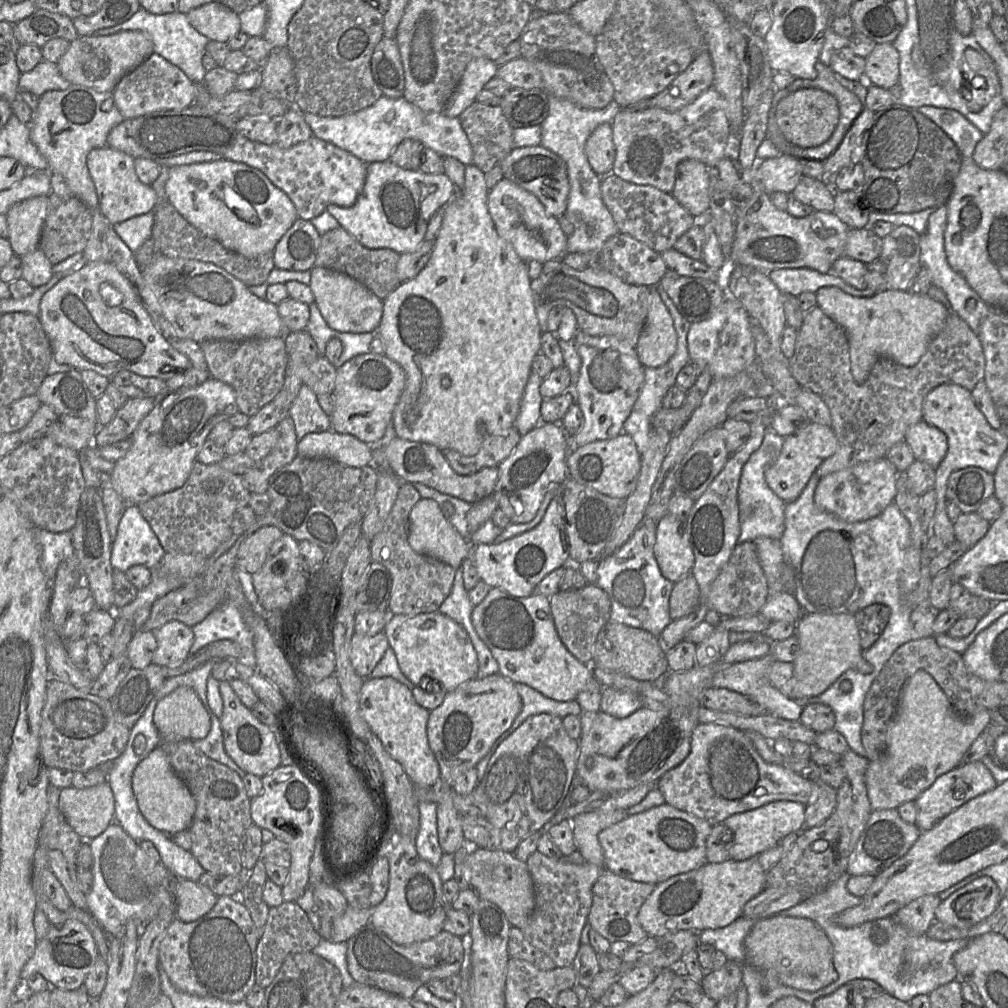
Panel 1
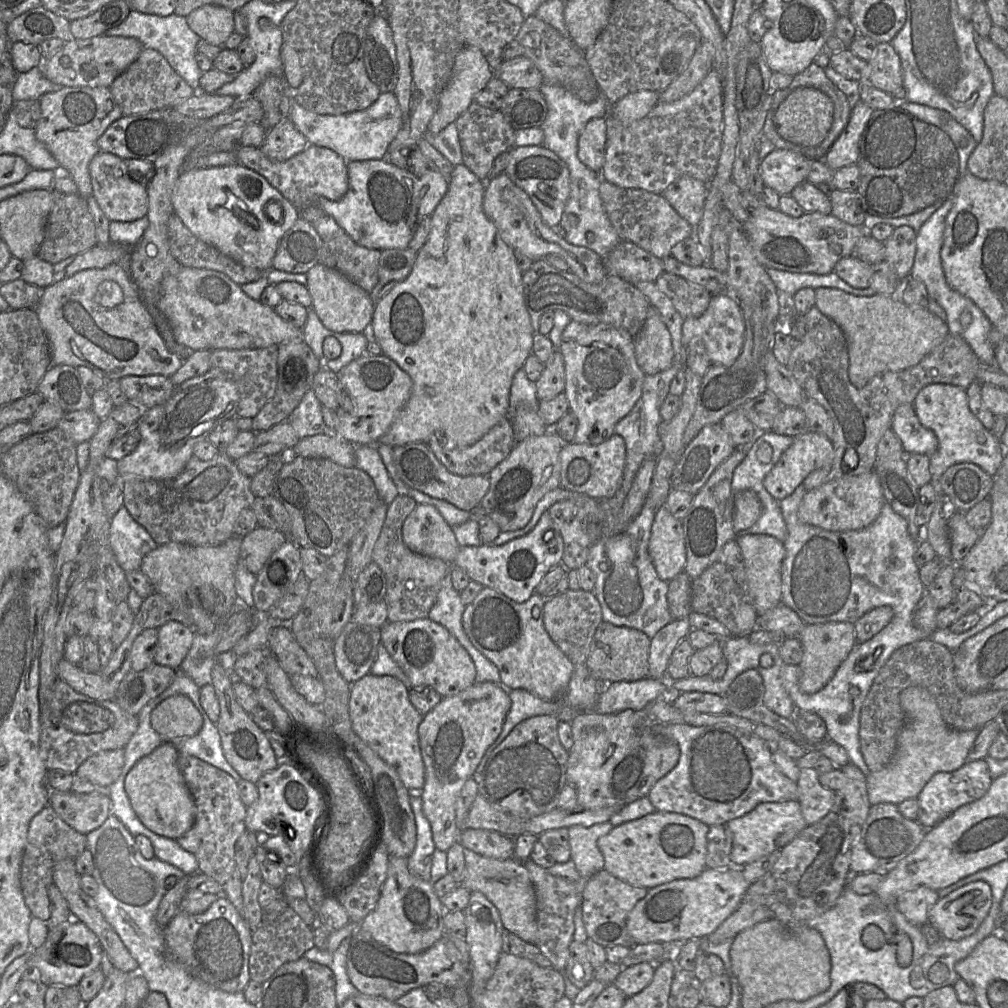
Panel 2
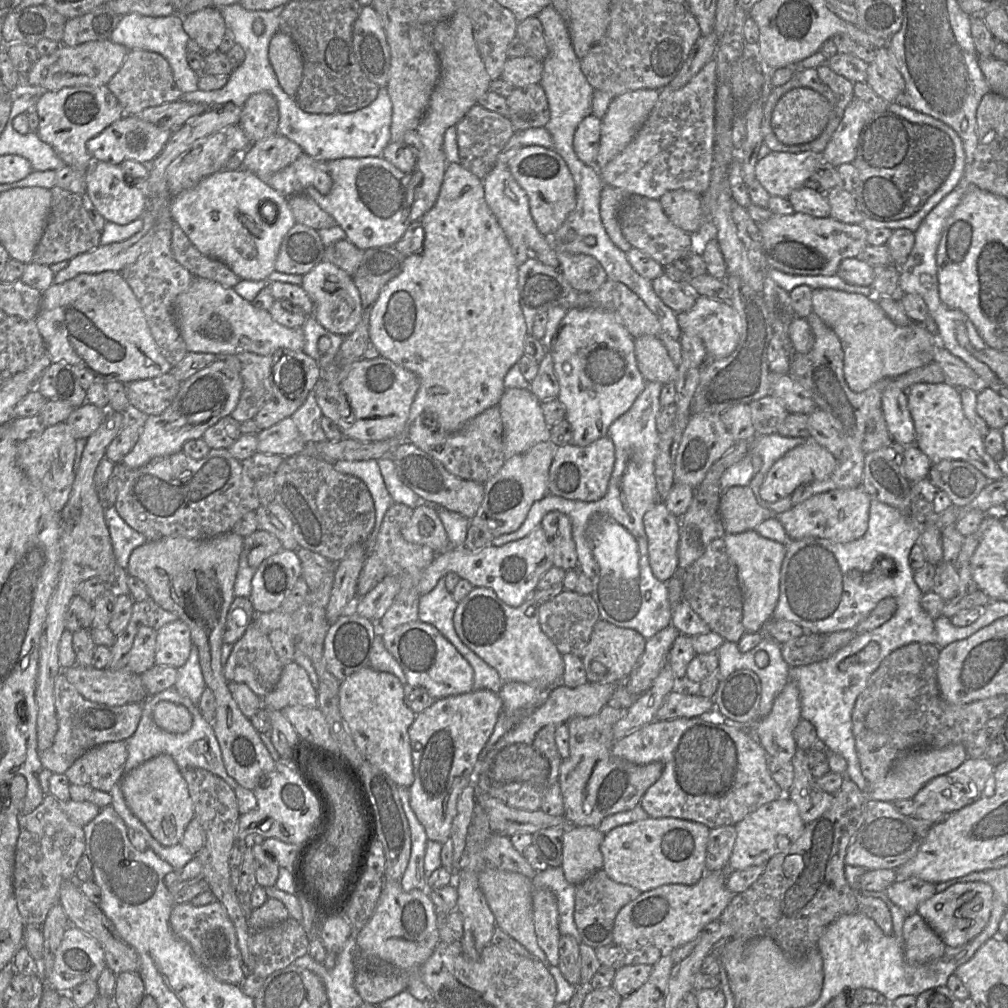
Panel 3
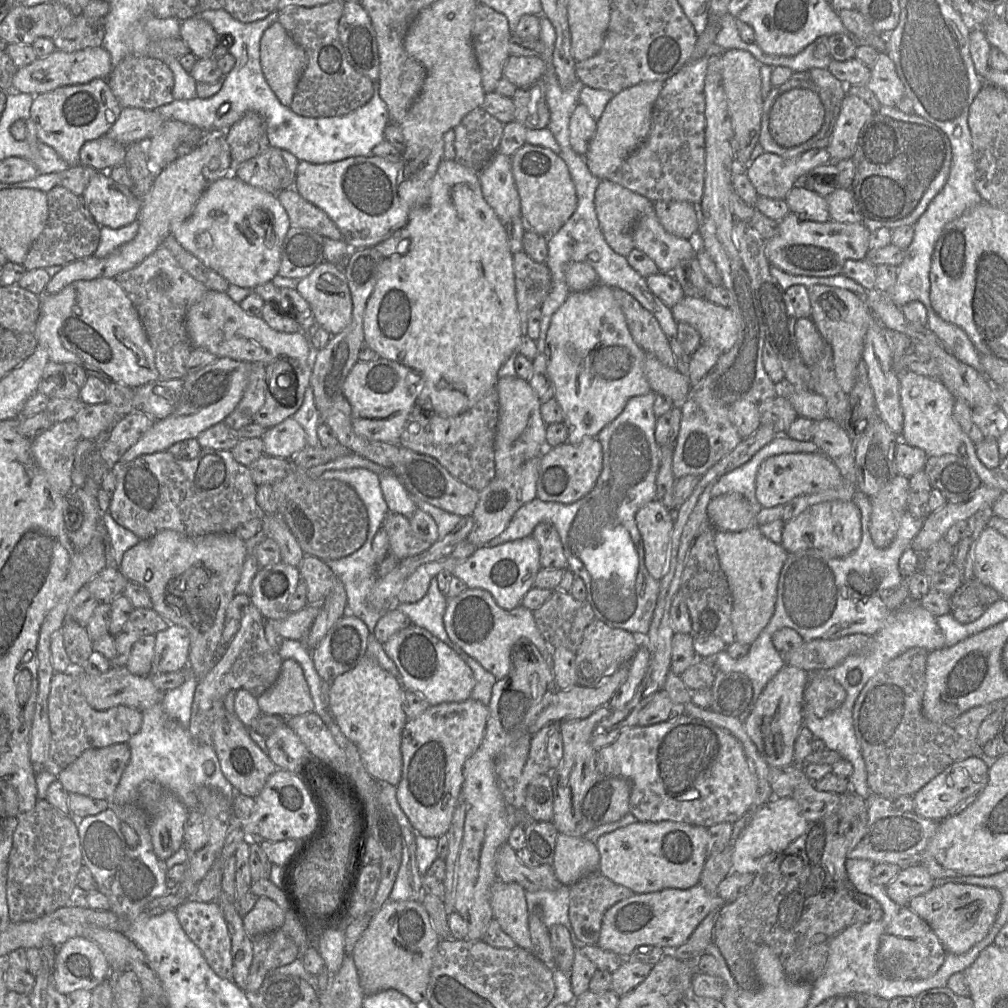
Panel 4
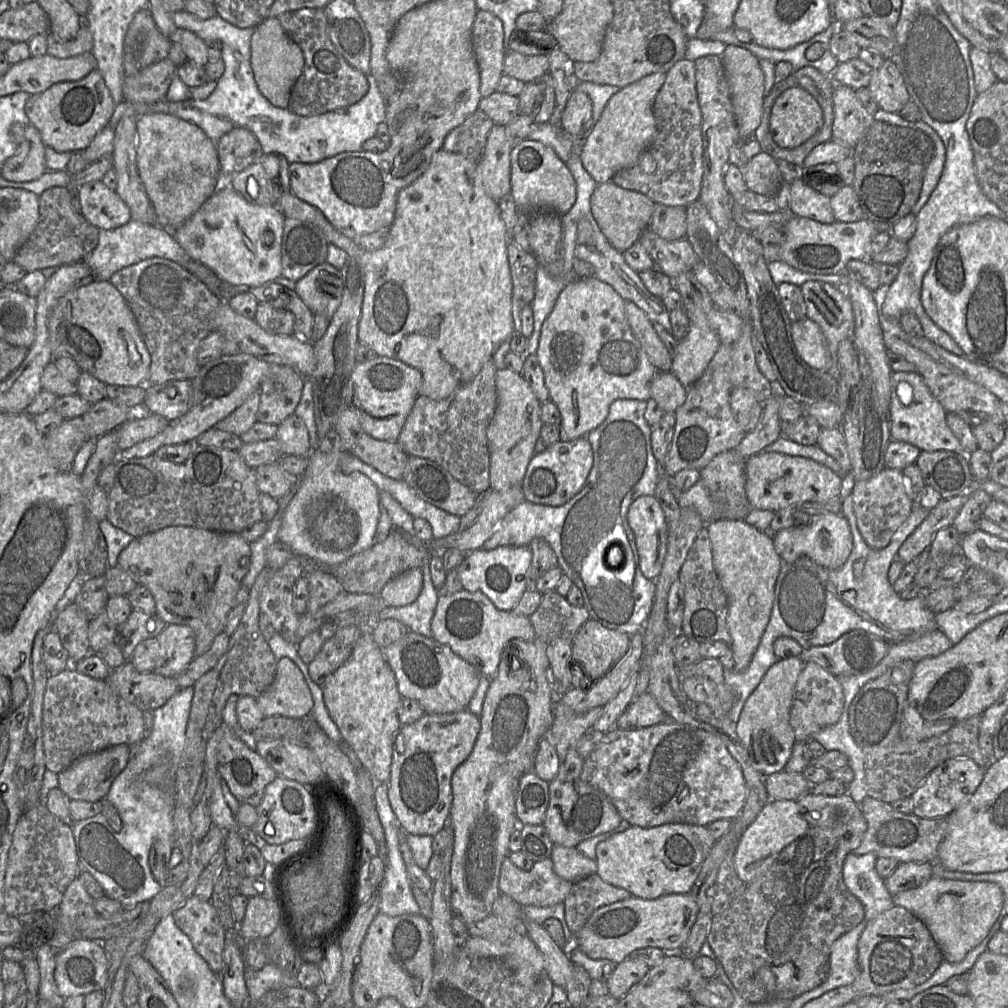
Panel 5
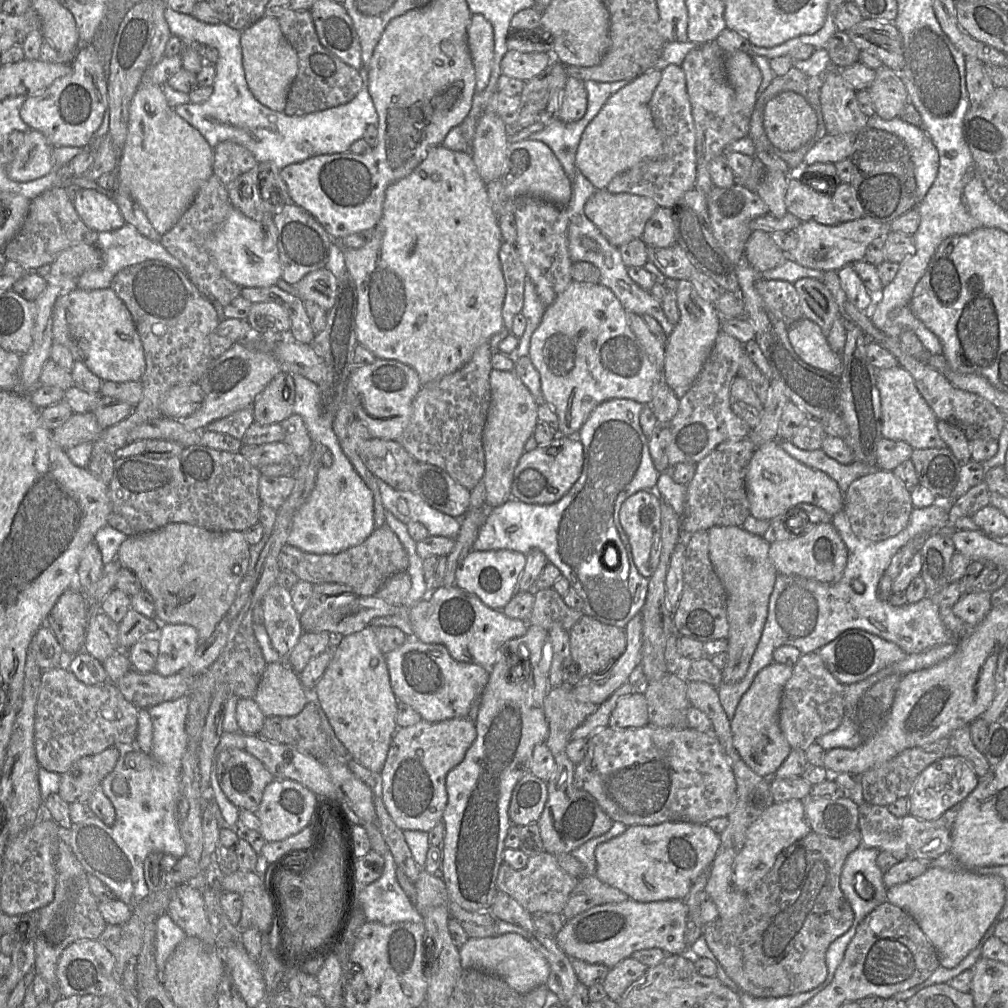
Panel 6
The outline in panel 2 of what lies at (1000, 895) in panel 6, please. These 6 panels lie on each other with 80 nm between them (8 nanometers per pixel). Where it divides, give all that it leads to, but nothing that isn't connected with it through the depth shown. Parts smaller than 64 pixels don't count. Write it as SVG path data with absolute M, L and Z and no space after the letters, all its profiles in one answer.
M985 881L962 886L929 909L928 923L942 938L961 940L977 931L992 906L992 890Z

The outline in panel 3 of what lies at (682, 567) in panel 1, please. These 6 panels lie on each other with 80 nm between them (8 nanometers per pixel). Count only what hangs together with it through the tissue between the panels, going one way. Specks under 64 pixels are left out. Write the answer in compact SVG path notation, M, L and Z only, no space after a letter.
M658 501L645 513L643 523L652 573L658 580L667 582L679 564L679 518Z

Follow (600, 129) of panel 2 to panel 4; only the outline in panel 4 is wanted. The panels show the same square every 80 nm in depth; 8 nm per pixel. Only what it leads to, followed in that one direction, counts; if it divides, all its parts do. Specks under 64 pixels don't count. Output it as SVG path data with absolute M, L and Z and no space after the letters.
M579 102L569 122L570 144L578 155L584 157L595 135L596 128L597 121L592 118L587 107Z

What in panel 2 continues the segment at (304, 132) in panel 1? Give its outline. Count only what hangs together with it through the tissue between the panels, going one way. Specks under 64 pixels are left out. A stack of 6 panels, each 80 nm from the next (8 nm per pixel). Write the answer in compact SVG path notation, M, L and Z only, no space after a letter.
M288 118L268 130L261 151L271 160L286 161L302 152L308 141Z

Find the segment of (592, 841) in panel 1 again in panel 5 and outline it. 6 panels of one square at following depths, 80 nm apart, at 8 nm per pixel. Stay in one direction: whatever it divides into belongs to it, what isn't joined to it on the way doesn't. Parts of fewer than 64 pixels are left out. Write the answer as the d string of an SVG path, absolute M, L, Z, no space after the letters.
M554 845L551 853L554 872L571 883L577 882L597 871L596 860L579 852L576 847Z

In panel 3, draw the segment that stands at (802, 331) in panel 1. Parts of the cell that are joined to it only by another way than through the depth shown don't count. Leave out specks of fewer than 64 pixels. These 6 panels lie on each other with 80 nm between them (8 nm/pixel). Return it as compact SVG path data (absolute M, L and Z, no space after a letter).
M813 311L805 318L814 335L814 344L808 353L794 352L790 360L789 375L799 382L812 396L817 408L828 414L833 425L844 440L844 449L836 463L834 472L824 480L813 480L799 486L791 495L793 506L801 504L810 497L836 489L852 489L861 486L865 455L862 448L863 438L868 421L882 410L882 394L887 387L897 387L907 391L918 383L944 383L944 374L937 363L912 369L894 378L883 378L867 390L853 392L843 372L844 352L837 334L829 328Z

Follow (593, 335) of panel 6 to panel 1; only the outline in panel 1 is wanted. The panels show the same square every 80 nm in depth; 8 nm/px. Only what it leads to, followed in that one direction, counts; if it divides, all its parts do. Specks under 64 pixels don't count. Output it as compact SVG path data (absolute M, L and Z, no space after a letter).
M578 330L574 346L581 358L577 381L573 385L574 403L584 416L584 426L575 436L578 446L610 440L623 433L623 424L636 403L643 383L644 367L635 348L615 336L590 336Z

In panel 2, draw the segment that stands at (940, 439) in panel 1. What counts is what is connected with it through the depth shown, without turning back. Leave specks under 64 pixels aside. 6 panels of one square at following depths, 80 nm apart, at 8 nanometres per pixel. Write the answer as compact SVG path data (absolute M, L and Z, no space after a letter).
M903 404L896 409L891 429L901 440L905 457L912 453L930 457L938 448L936 435L920 423L912 404Z

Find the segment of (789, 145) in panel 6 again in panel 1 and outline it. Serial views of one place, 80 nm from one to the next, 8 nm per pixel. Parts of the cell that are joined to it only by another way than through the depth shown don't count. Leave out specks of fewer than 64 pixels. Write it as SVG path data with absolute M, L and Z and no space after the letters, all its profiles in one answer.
M817 88L799 89L781 100L776 109L776 122L785 138L800 148L818 147L829 140L840 117L836 98Z

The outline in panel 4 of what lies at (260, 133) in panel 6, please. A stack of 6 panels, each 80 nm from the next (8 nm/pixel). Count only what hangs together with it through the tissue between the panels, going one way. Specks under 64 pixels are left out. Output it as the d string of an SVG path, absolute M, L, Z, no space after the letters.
M224 9L206 10L197 15L208 21L218 36L232 37L228 53L236 60L234 68L225 76L221 89L210 98L173 100L153 111L165 119L188 123L205 135L224 134L246 113L256 112L266 122L269 145L289 151L299 161L322 164L372 155L372 149L384 141L384 129L388 124L387 105L380 97L378 81L373 82L373 96L365 105L343 116L321 118L296 114L290 107L282 105L270 88L261 68L260 41L264 31L278 20L279 13L275 10L251 23L236 20Z

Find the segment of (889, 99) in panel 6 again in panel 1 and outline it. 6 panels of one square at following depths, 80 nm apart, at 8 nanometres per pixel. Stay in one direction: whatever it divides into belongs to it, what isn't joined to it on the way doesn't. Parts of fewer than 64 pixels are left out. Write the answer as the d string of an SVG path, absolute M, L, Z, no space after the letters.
M892 43L877 44L865 59L864 79L868 84L890 90L899 84L899 53Z

